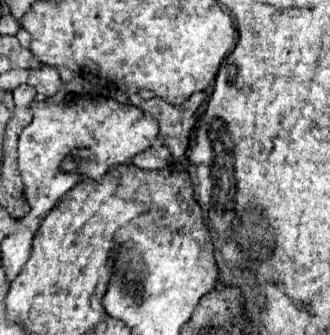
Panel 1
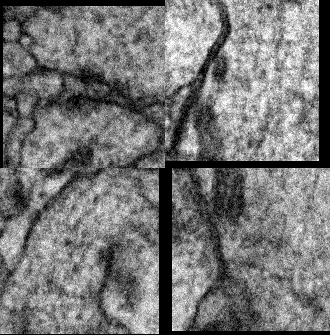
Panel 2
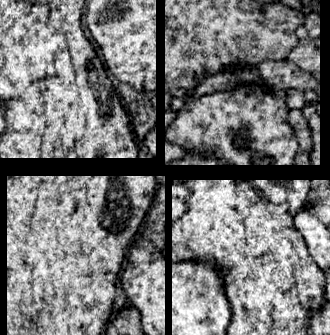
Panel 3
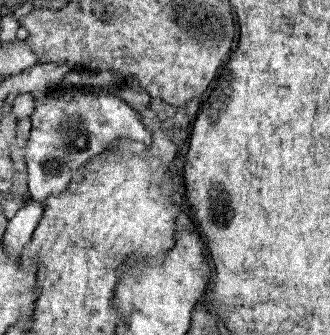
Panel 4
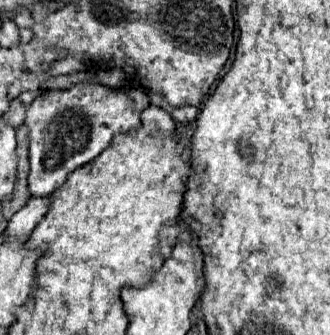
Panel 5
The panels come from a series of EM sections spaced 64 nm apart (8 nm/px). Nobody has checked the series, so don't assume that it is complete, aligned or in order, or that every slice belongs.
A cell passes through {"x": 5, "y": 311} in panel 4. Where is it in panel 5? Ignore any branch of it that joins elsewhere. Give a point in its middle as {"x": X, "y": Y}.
{"x": 9, "y": 268}

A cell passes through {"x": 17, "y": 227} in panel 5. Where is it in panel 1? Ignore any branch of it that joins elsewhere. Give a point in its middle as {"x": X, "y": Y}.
{"x": 15, "y": 250}

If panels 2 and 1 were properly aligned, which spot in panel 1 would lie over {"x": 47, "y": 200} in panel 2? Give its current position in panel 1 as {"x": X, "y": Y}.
{"x": 53, "y": 201}

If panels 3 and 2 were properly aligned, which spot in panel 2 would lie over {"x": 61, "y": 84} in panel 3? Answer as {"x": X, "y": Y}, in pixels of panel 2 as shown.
{"x": 249, "y": 86}

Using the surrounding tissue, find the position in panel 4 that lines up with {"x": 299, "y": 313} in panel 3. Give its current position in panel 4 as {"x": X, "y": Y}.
{"x": 42, "y": 304}

